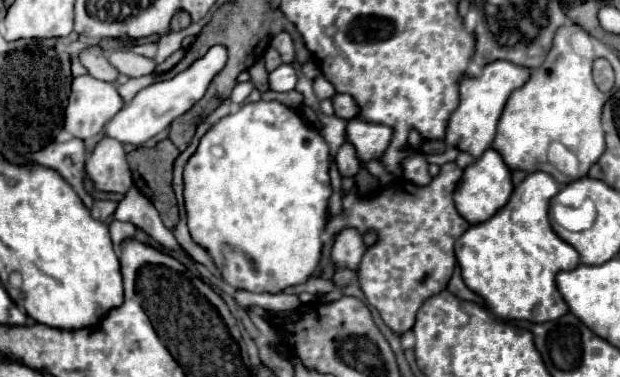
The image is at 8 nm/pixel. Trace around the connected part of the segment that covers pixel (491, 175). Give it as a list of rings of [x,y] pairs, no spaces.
[[[486,150],[474,164],[470,164],[464,170],[464,176],[454,192],[454,202],[456,202],[456,210],[458,214],[468,222],[468,224],[480,224],[486,222],[488,218],[492,218],[492,214],[496,214],[510,198],[512,194],[512,180],[510,180],[510,170],[504,164],[502,156],[496,150]]]

